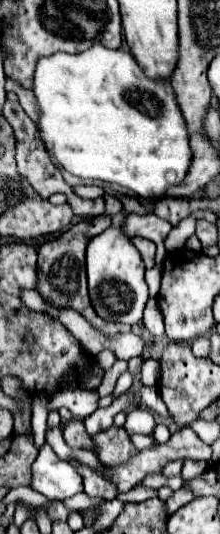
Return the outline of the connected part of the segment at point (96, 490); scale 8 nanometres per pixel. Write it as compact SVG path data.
M77 465L79 475L85 481L85 493L91 497L105 497L105 493L121 493L109 479L105 479L101 473L95 473L87 465Z

